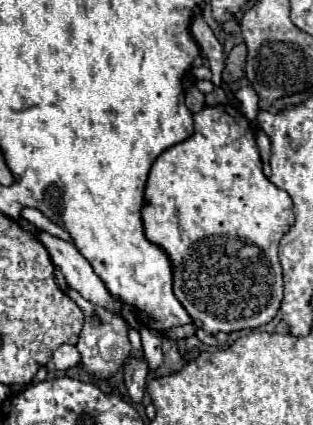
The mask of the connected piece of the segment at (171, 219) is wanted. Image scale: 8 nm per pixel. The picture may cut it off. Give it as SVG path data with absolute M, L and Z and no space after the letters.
M215 105L215 107L203 107L199 113L193 115L195 121L195 133L185 139L183 143L177 143L173 147L169 147L167 151L163 151L157 161L153 163L151 171L149 171L149 179L147 179L147 187L145 187L145 205L143 205L143 227L145 227L145 237L161 247L167 255L169 261L173 263L173 293L179 299L179 303L185 307L185 311L191 315L193 323L203 329L205 333L231 333L231 331L241 331L241 329L255 329L259 325L269 323L279 307L281 307L281 299L283 299L283 277L281 277L281 265L279 265L279 257L277 257L277 247L281 237L289 231L289 227L295 223L293 217L293 203L291 197L277 189L261 171L261 157L259 157L259 149L255 143L255 133L249 125L249 121L245 119L245 115L231 107L231 105Z

